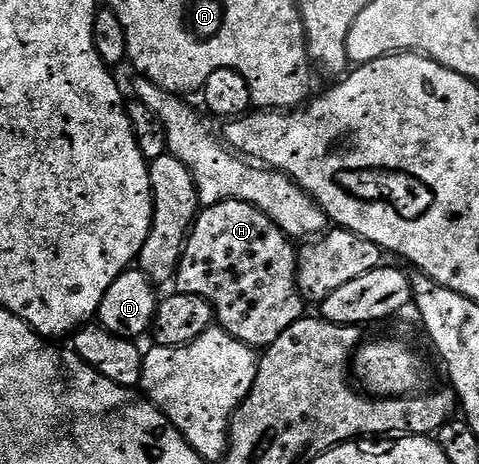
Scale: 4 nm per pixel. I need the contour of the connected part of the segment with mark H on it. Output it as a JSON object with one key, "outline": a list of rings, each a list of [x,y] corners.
{"outline":[[[220,201],[211,207],[202,207],[194,221],[182,256],[178,262],[178,274],[172,280],[177,294],[204,297],[212,305],[217,326],[222,327],[236,341],[255,349],[265,349],[288,329],[304,317],[304,300],[298,281],[298,251],[295,240],[291,239],[256,205],[244,201]]]}

